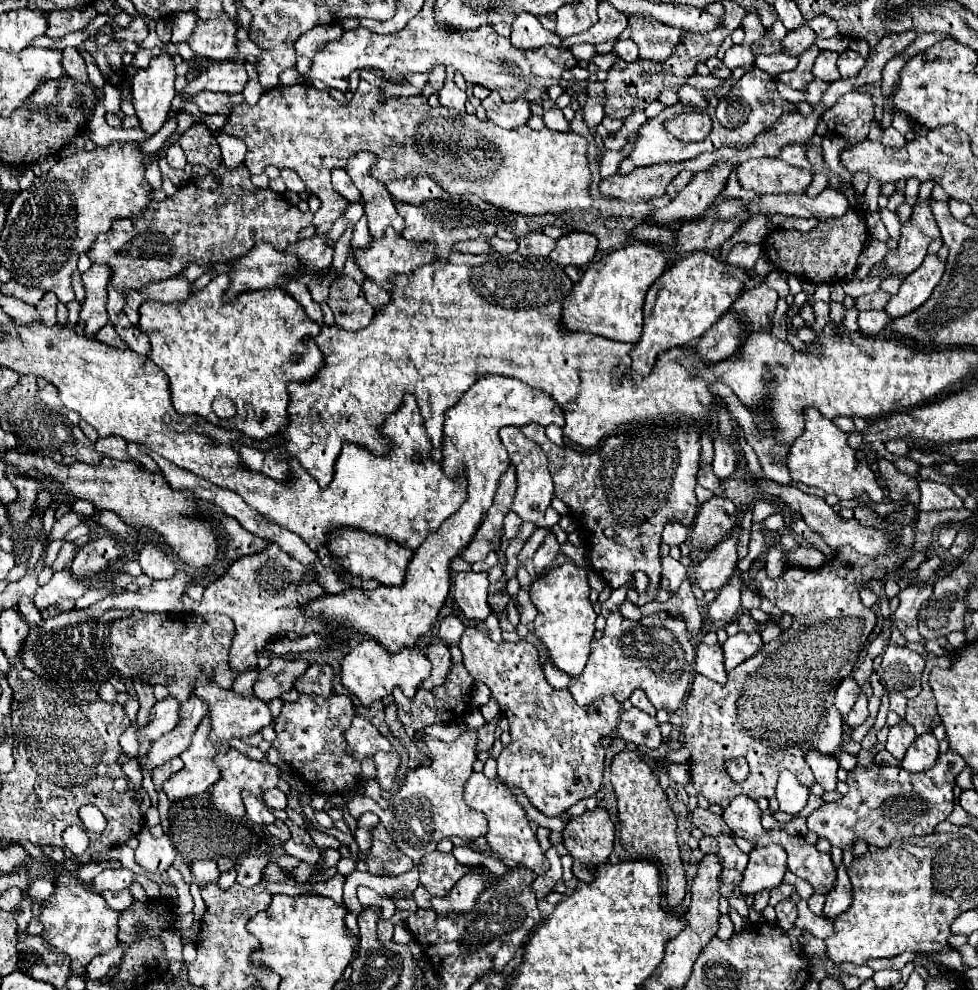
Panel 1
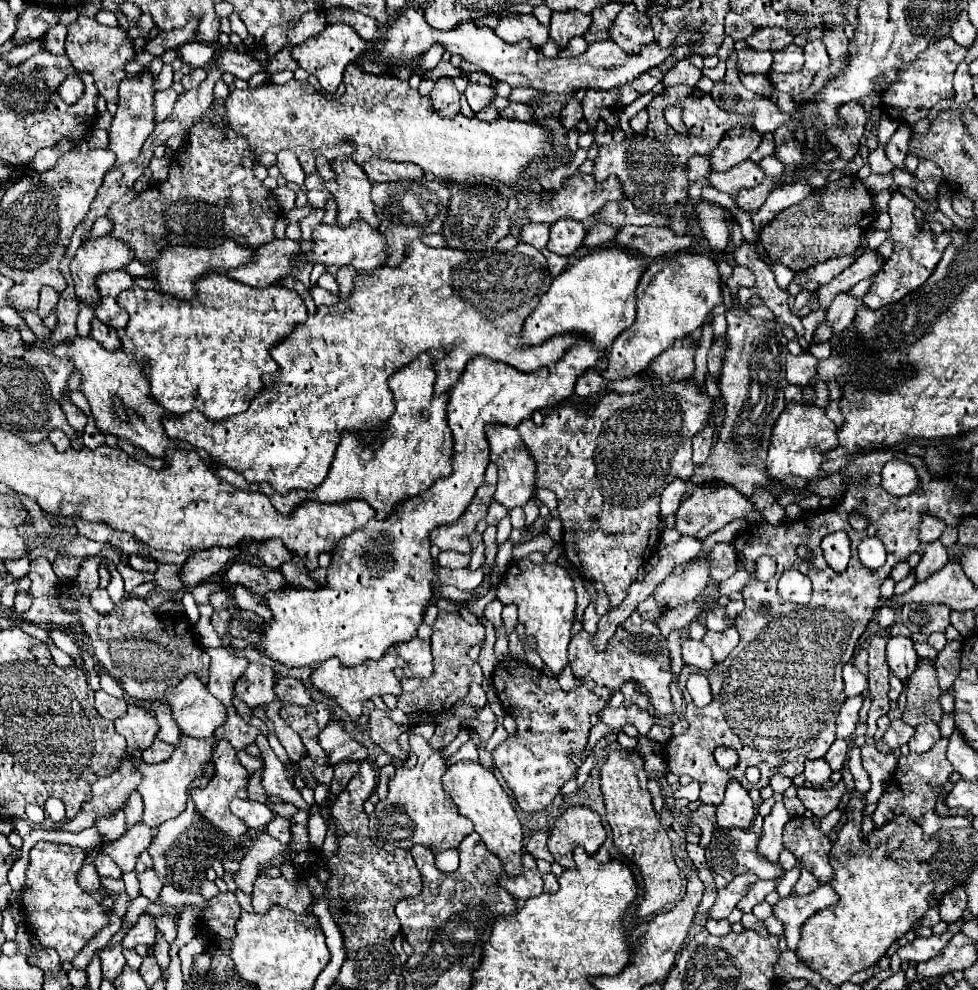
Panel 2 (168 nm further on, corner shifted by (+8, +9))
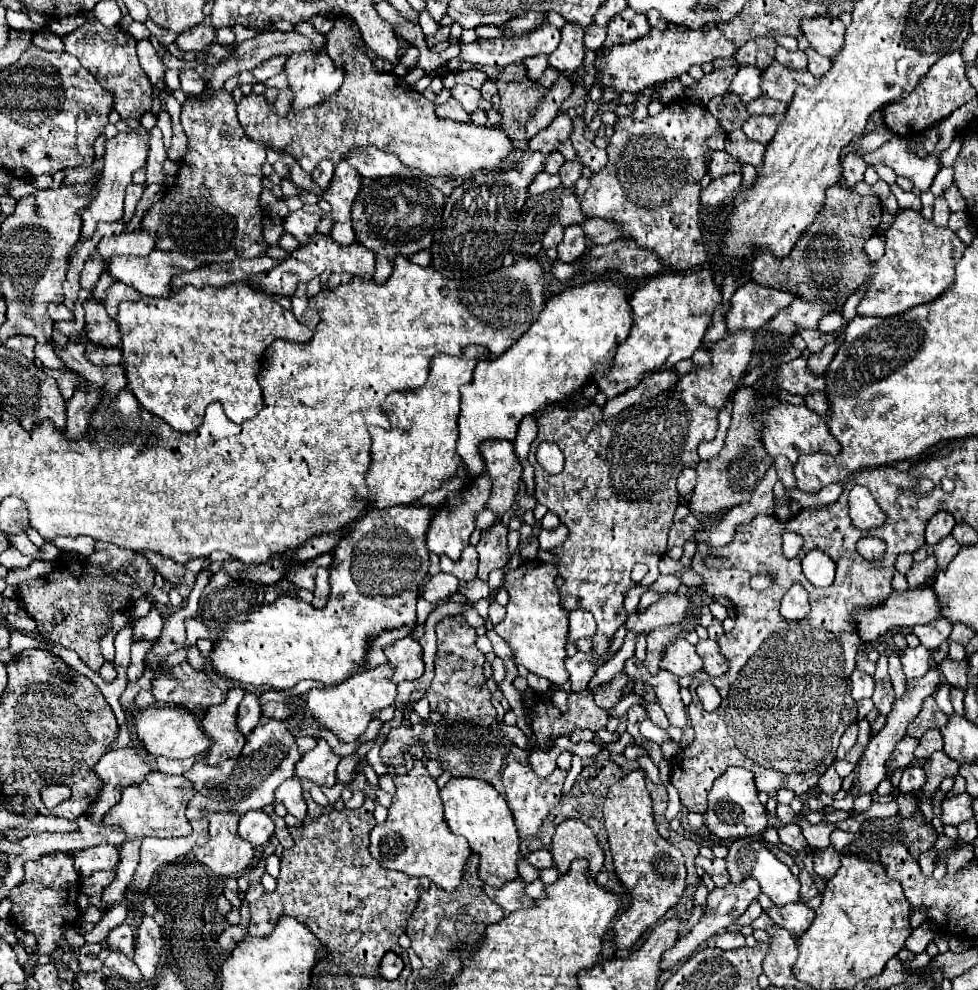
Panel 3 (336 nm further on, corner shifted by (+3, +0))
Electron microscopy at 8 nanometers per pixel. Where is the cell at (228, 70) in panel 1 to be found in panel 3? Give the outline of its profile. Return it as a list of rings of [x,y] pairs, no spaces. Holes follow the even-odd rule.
[[[273,56],[273,58],[265,60],[263,64],[259,64],[259,66],[257,66],[255,70],[251,70],[251,72],[253,72],[253,76],[255,76],[259,82],[265,82],[265,80],[273,78],[275,74],[279,74],[279,72],[283,70],[285,60],[287,60],[287,56]]]

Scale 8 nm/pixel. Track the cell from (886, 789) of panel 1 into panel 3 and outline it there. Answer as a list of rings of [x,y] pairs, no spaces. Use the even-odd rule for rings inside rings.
[[[935,752],[931,758],[927,758],[927,764],[923,766],[927,772],[927,782],[923,786],[925,796],[933,796],[933,790],[939,788],[941,780],[945,776],[957,776],[959,770],[959,762],[955,762],[953,758],[947,758],[945,752]]]

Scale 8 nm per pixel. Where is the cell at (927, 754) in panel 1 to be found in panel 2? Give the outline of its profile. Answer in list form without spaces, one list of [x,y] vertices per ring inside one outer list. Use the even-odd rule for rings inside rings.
[[[924,723],[916,727],[916,733],[908,741],[910,753],[926,753],[940,739],[940,731],[936,723]]]

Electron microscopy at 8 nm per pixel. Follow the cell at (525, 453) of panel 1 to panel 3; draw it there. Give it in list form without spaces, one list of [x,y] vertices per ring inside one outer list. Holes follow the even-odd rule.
[[[485,440],[479,444],[479,452],[485,462],[485,474],[493,484],[487,508],[501,516],[515,500],[523,466],[515,454],[513,444],[507,440]]]

